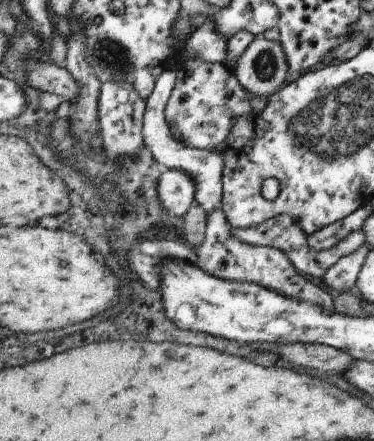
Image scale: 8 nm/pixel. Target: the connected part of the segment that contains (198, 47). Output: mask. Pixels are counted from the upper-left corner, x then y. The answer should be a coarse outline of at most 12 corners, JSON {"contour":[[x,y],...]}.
{"contour":[[207,21],[187,40],[186,58],[228,62],[229,41]]}

